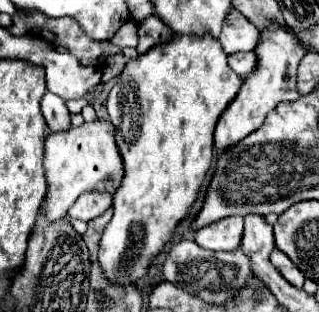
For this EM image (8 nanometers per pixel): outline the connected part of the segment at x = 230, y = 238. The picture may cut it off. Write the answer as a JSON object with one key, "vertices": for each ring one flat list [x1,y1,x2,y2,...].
{"vertices":[[235,215,197,229,195,243,211,251,231,251,239,247,241,235,243,235,243,217]]}

